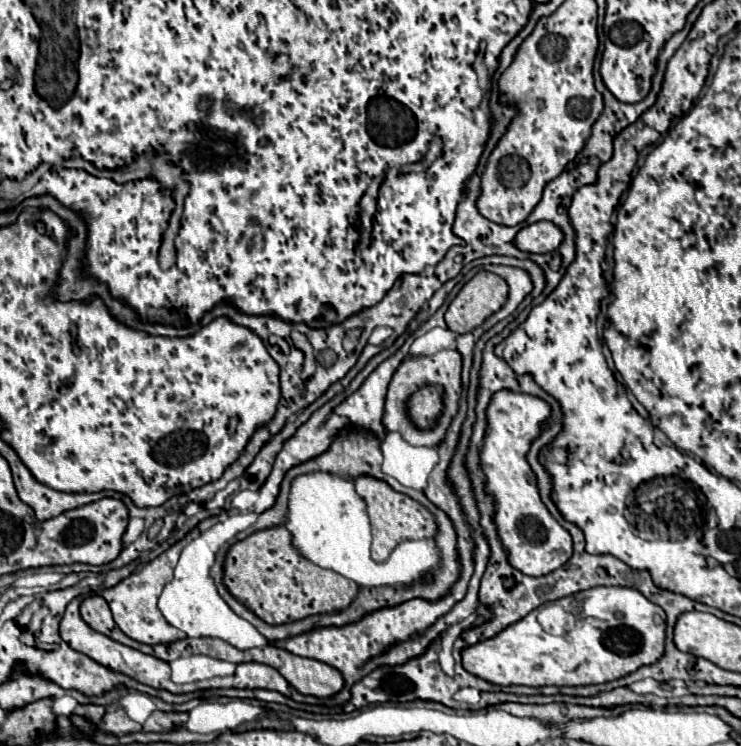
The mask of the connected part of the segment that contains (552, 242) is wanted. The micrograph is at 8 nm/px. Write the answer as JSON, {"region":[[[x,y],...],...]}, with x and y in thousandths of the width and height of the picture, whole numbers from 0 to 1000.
{"region":[[[722,298],[698,314],[695,327],[709,338],[749,338],[757,330],[757,308],[746,298]]]}

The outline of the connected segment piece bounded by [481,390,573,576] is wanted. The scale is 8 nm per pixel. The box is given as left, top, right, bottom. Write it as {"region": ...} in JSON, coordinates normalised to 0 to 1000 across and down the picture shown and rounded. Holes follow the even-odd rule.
{"region":[[[676,523],[665,531],[657,550],[660,576],[655,584],[649,625],[657,635],[657,660],[671,670],[671,708],[679,732],[687,740],[687,753],[711,772],[735,772],[757,761],[773,745],[771,716],[744,692],[727,665],[725,638],[711,619],[717,595],[741,574],[744,544],[717,528],[695,528]],[[735,718],[738,727],[735,727]]]}

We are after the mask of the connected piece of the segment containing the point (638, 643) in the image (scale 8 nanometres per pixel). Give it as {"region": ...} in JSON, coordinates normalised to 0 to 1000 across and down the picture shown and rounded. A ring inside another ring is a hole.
{"region":[[[806,786],[752,804],[779,826],[779,839],[760,850],[738,850],[725,834],[725,818],[682,842],[663,858],[625,871],[625,895],[673,920],[795,920],[841,909],[865,893],[879,893],[897,877],[897,820],[862,791]],[[773,807],[784,807],[781,815]]]}

